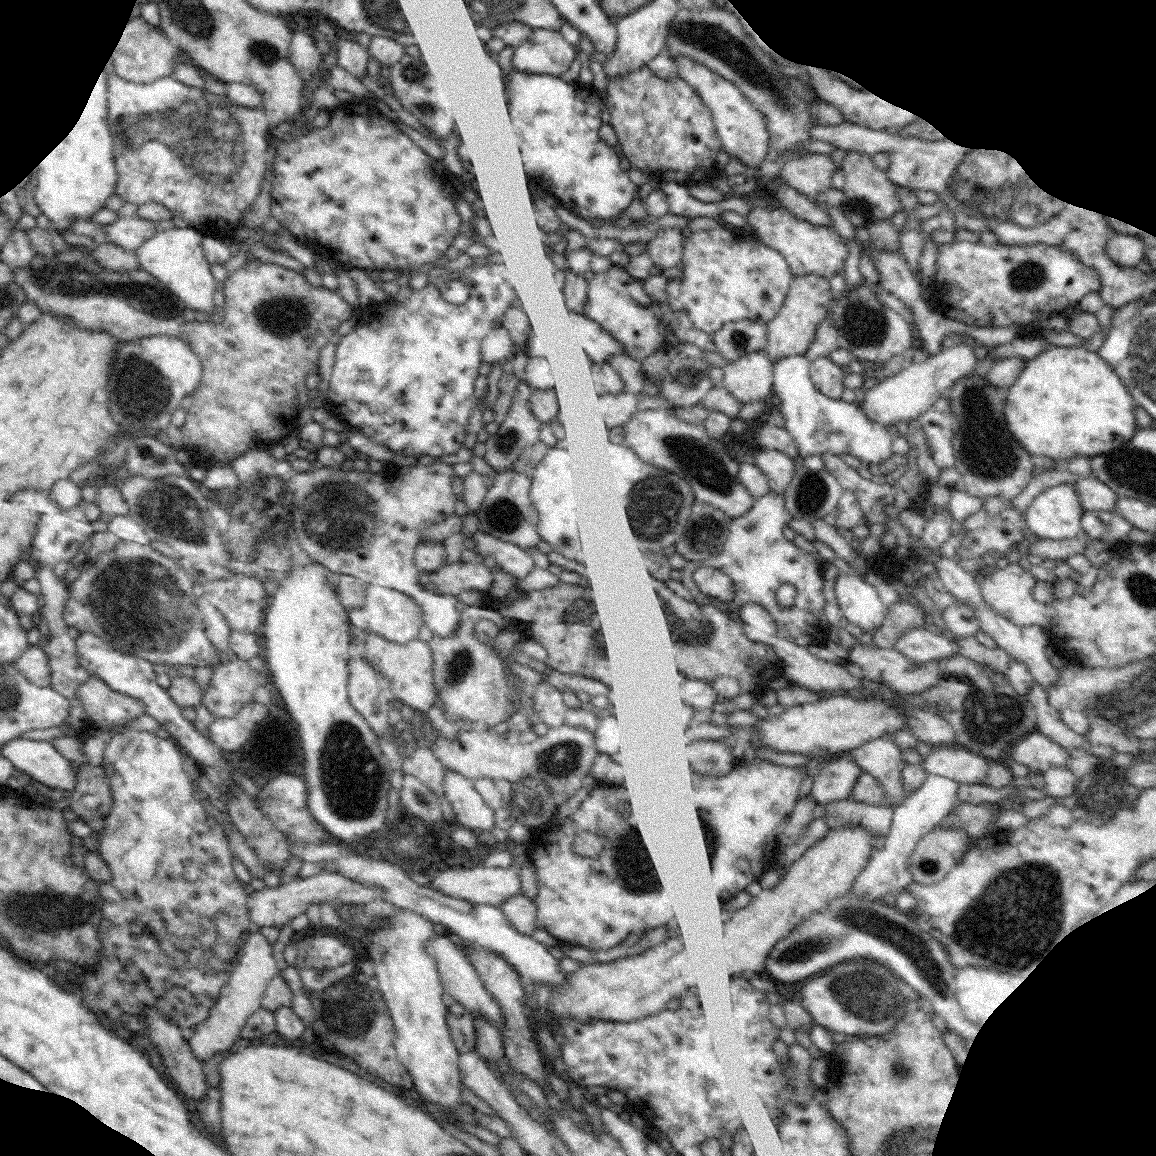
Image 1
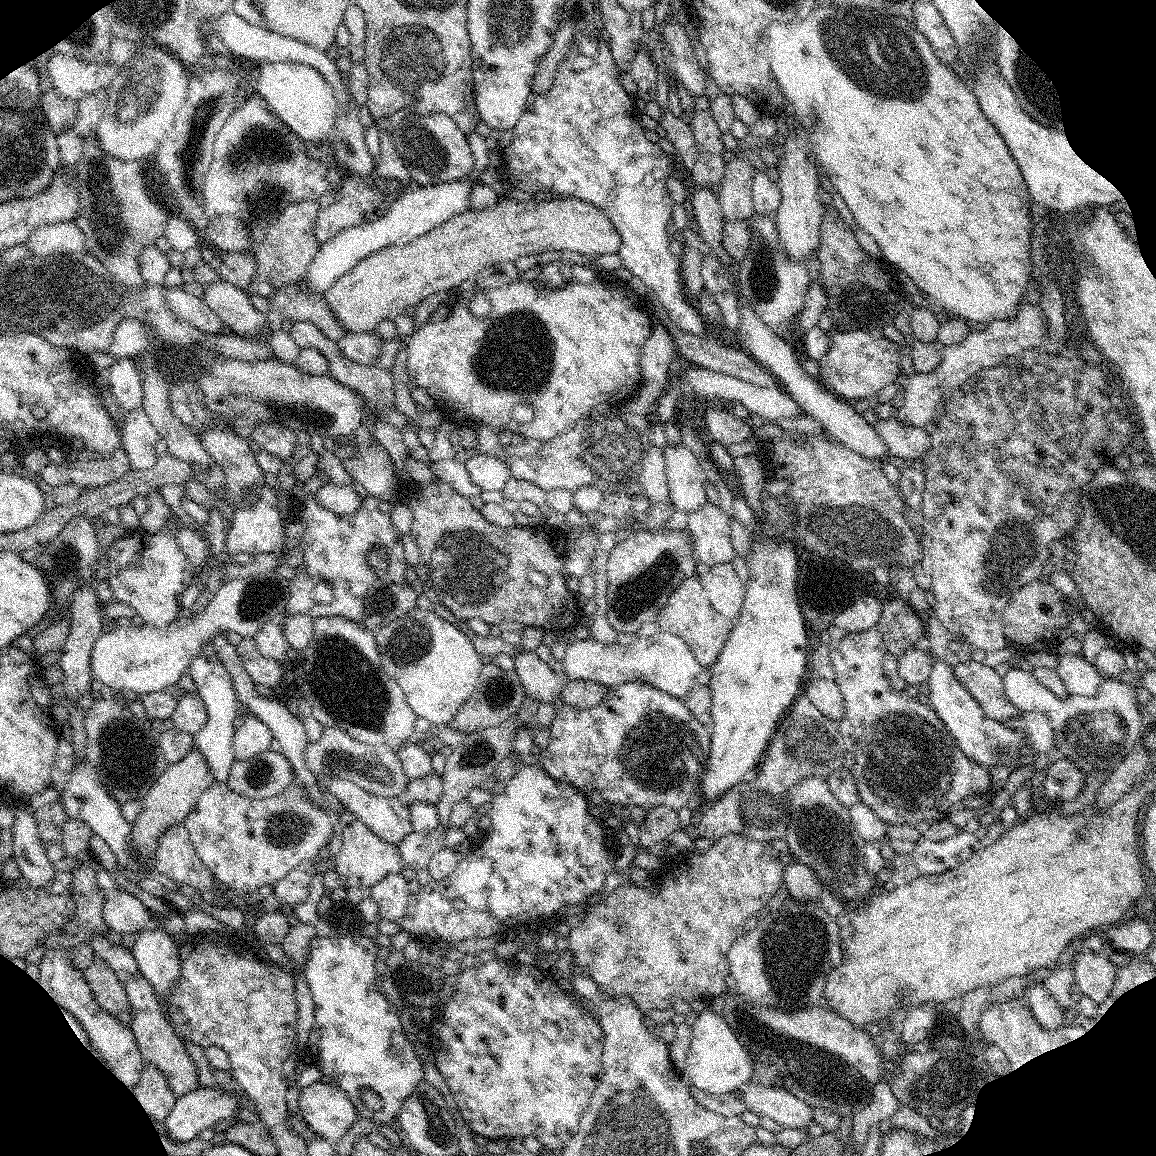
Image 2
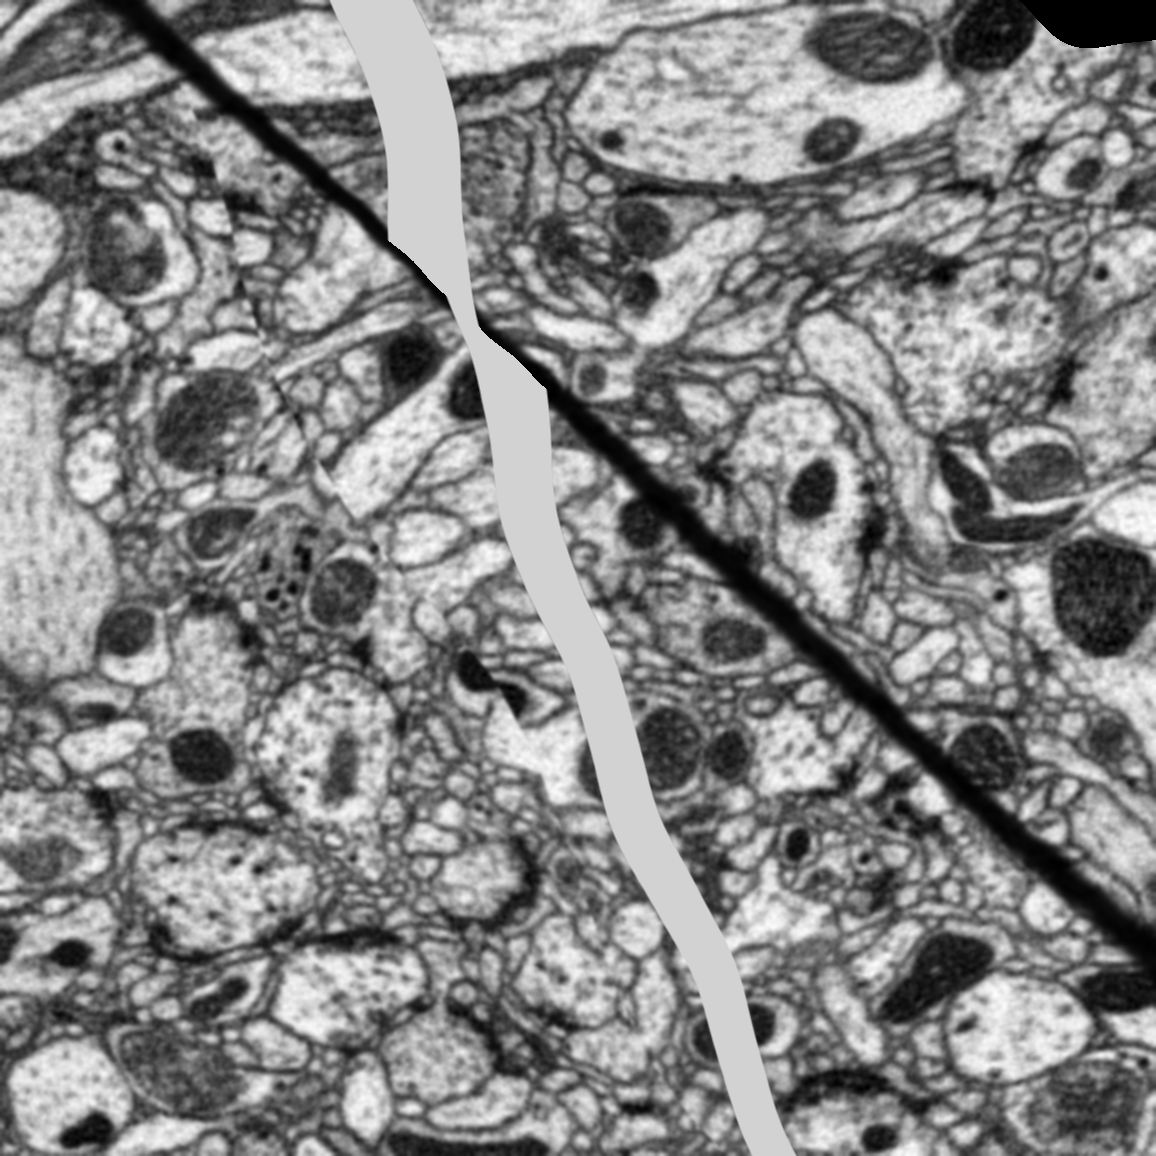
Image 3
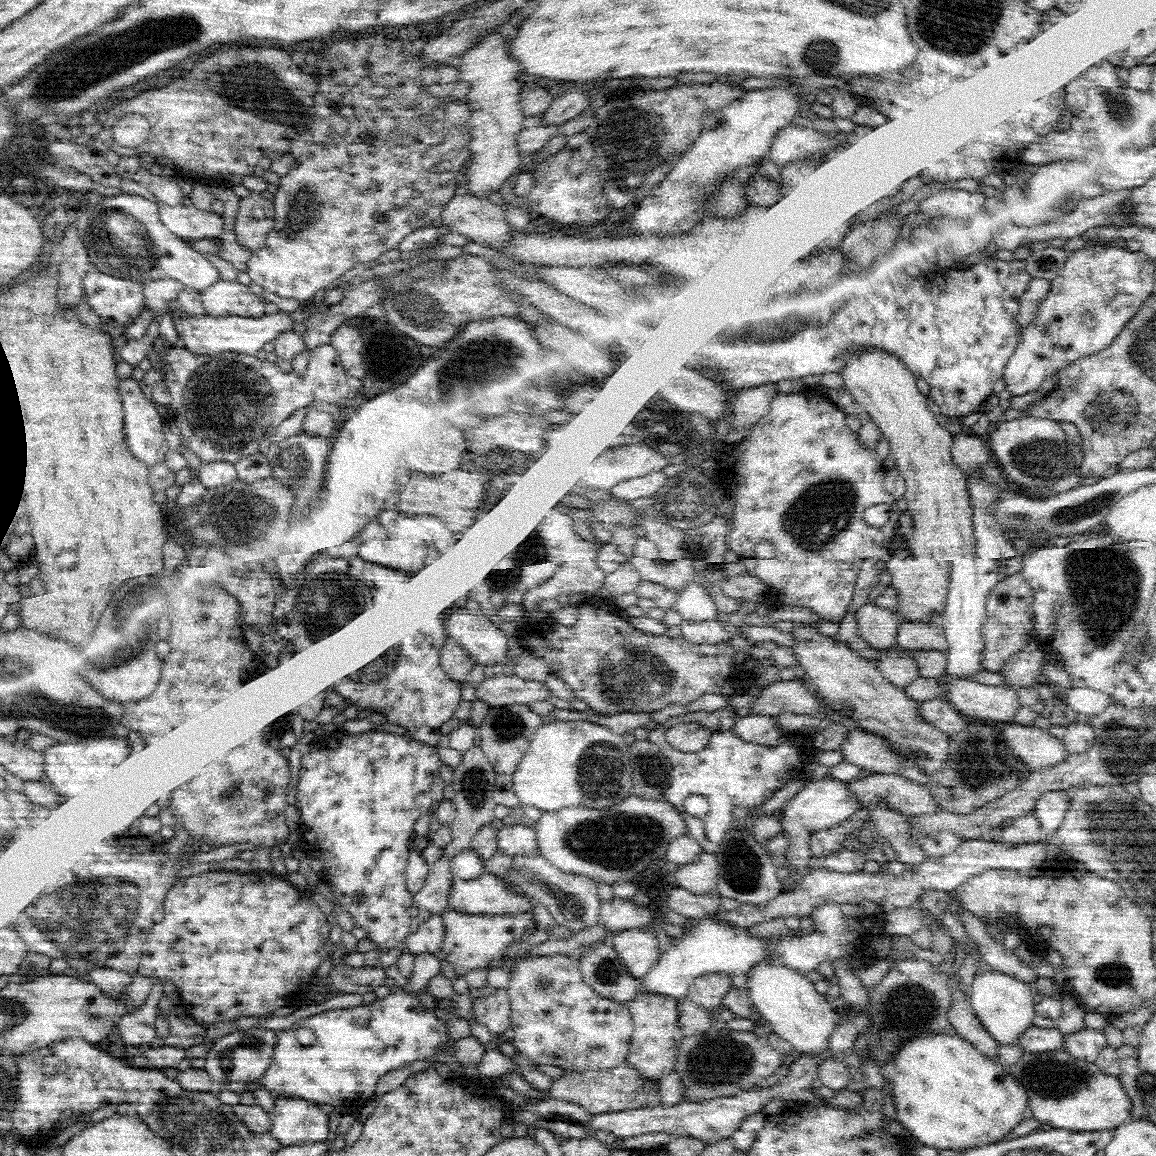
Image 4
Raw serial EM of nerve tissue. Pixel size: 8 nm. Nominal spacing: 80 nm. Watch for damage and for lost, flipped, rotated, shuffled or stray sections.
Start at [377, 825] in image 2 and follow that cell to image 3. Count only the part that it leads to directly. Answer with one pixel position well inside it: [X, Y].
[424, 836]

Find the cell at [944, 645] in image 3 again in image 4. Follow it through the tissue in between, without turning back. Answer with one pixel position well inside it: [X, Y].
[897, 666]

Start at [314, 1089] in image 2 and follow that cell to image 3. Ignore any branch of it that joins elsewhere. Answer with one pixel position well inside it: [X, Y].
[281, 1052]

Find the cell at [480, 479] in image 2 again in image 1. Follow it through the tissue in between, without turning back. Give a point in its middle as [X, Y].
[610, 736]

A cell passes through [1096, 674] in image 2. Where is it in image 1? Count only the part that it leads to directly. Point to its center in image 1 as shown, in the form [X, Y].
[41, 760]

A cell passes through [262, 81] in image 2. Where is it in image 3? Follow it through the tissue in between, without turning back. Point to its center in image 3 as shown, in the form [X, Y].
[1147, 512]

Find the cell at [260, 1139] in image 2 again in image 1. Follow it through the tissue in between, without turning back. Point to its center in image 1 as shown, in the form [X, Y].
[619, 3]

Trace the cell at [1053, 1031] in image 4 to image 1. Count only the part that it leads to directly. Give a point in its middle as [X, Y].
[1093, 494]

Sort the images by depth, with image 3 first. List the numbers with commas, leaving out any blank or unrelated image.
3, 1, 4, 2

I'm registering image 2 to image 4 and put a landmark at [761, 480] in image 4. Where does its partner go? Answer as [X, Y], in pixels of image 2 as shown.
[591, 376]

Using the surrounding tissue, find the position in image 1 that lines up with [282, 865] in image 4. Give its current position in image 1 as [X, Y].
[363, 283]

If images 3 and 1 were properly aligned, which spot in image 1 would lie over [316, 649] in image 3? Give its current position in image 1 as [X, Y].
[344, 460]

